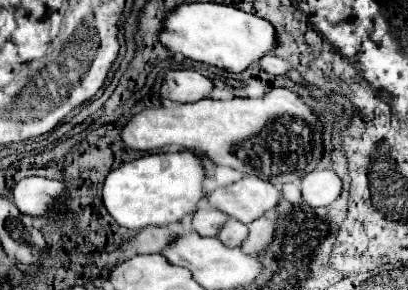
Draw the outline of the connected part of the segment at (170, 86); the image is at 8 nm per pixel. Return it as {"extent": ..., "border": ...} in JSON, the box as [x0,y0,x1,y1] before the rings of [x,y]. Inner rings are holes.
{"extent":[159,70,213,102],"border":[[[169,70],[163,76],[159,96],[173,102],[197,102],[209,98],[213,82],[197,70]]]}

